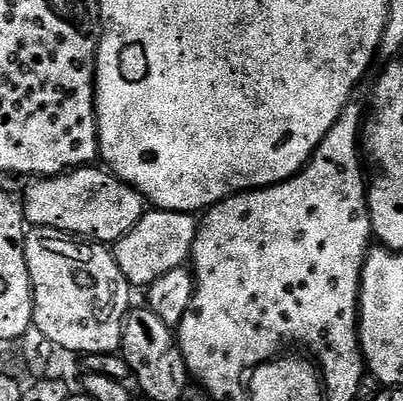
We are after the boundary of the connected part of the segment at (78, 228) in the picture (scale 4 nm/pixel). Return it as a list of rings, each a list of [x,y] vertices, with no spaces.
[[[108,168],[70,169],[58,177],[38,177],[25,189],[23,208],[30,226],[69,233],[78,239],[112,243],[123,239],[147,211],[147,202],[138,189],[123,183]]]

